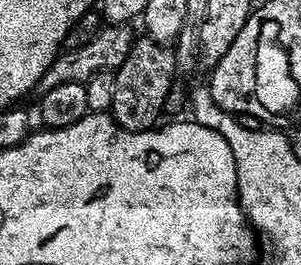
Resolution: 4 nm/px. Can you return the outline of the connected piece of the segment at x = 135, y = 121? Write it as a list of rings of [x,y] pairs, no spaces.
[[[137,39],[126,62],[122,62],[122,66],[116,69],[115,75],[114,100],[110,115],[117,126],[131,132],[144,132],[148,128],[157,127],[161,119],[160,111],[172,92],[172,79],[177,79],[178,76],[175,51],[157,40]]]

